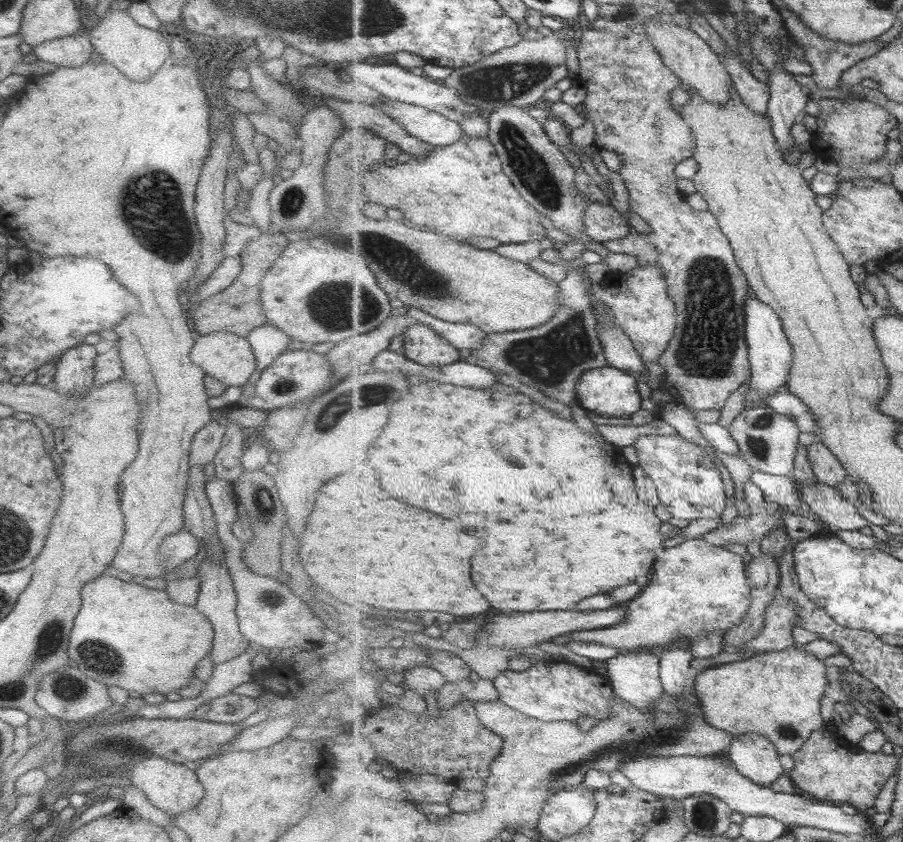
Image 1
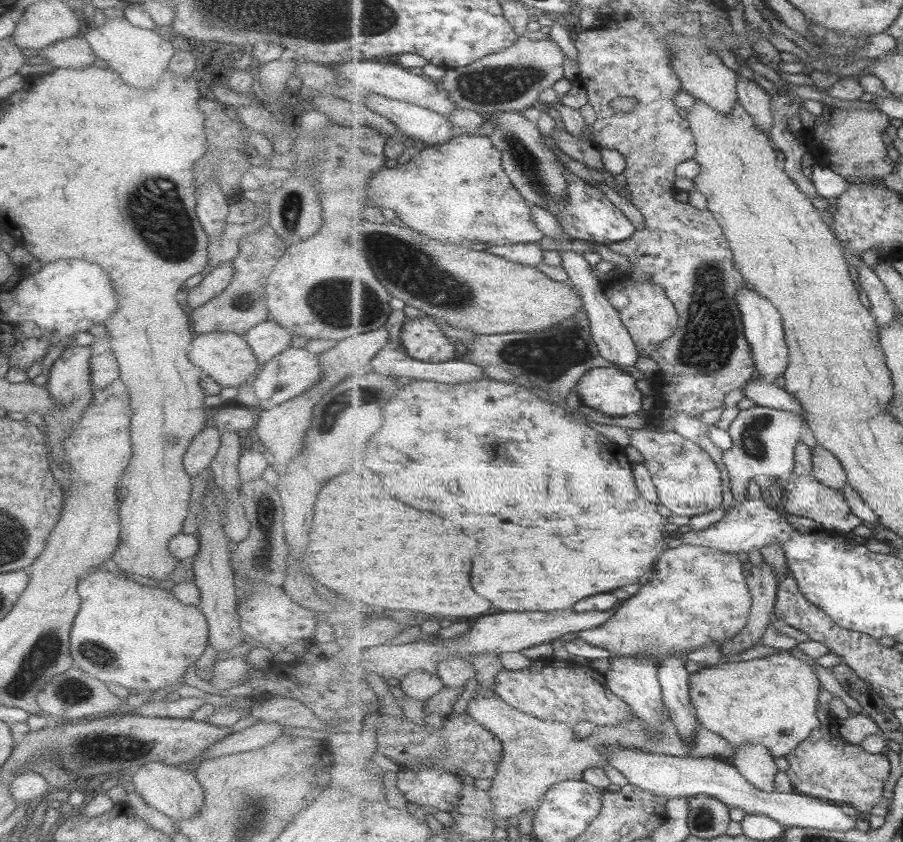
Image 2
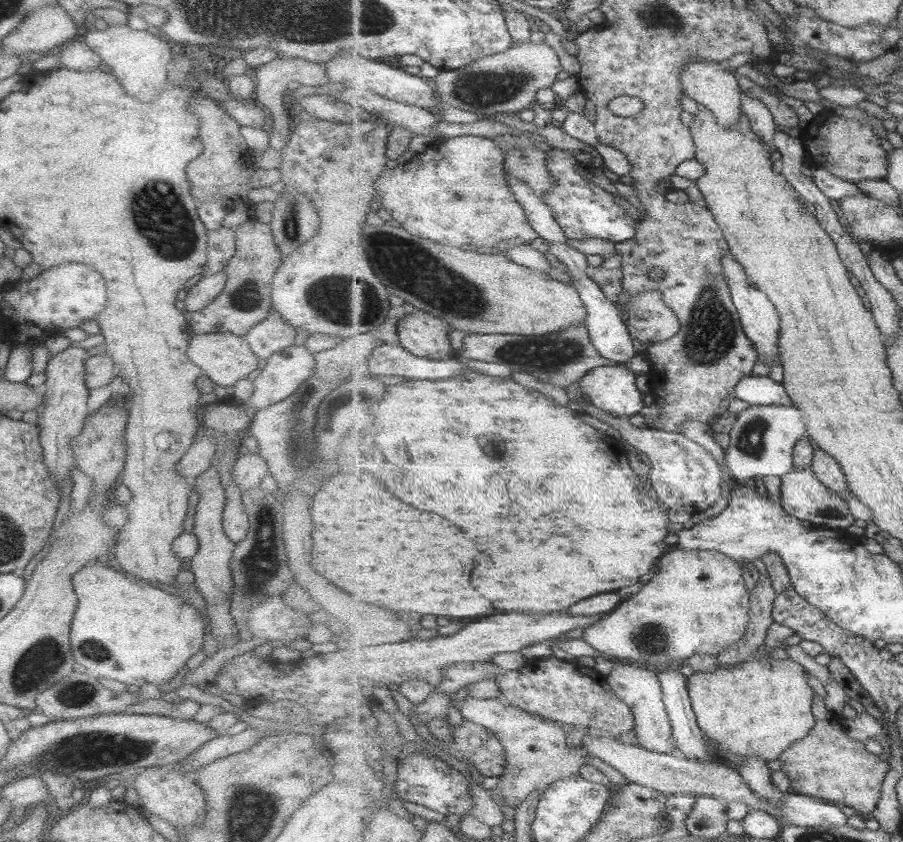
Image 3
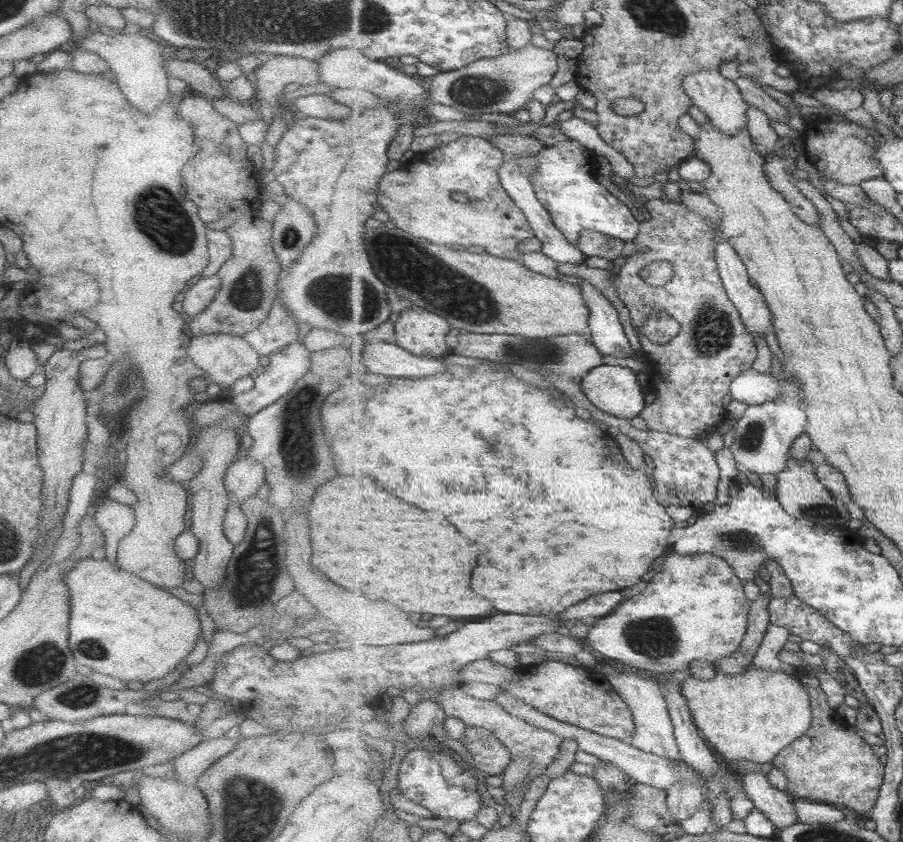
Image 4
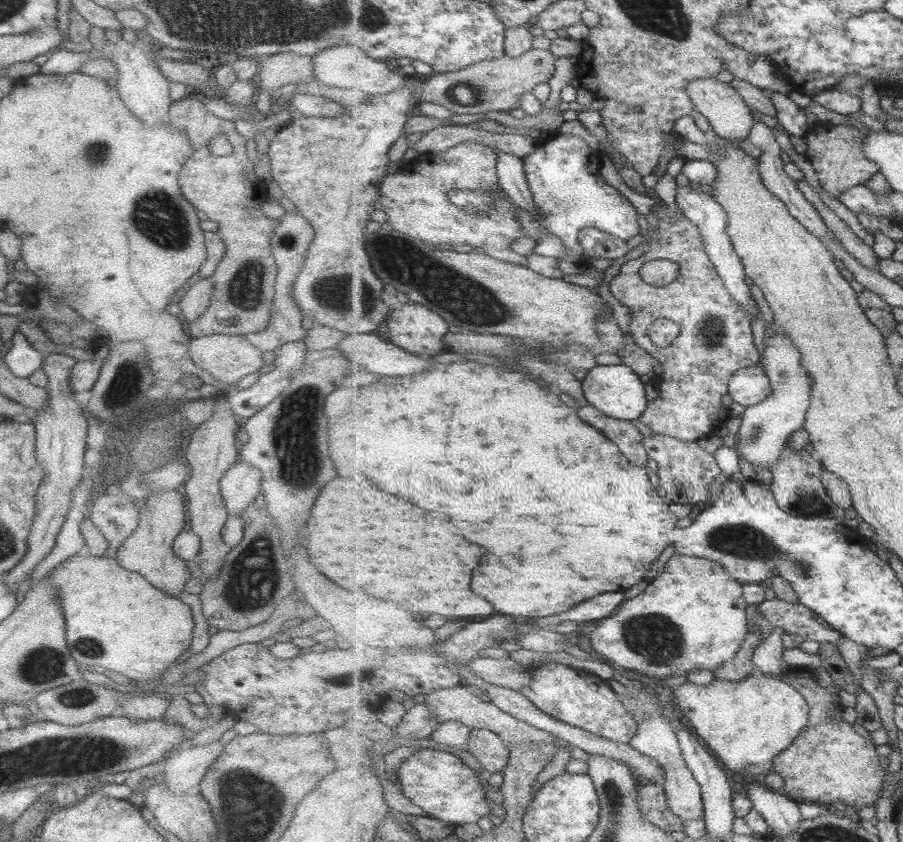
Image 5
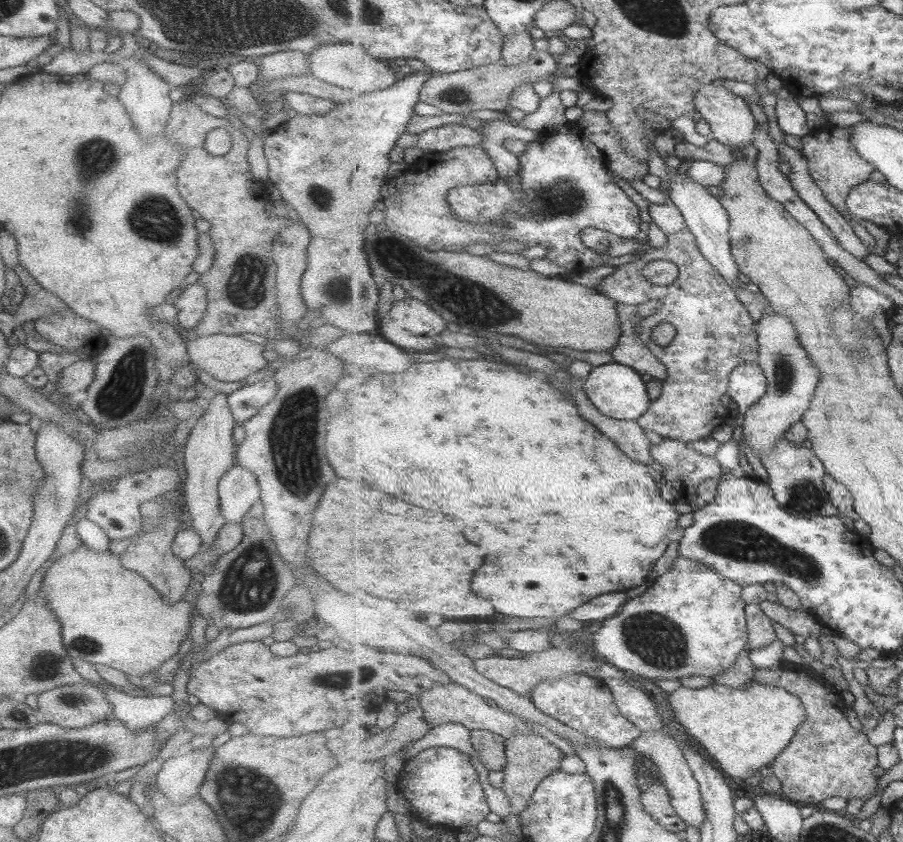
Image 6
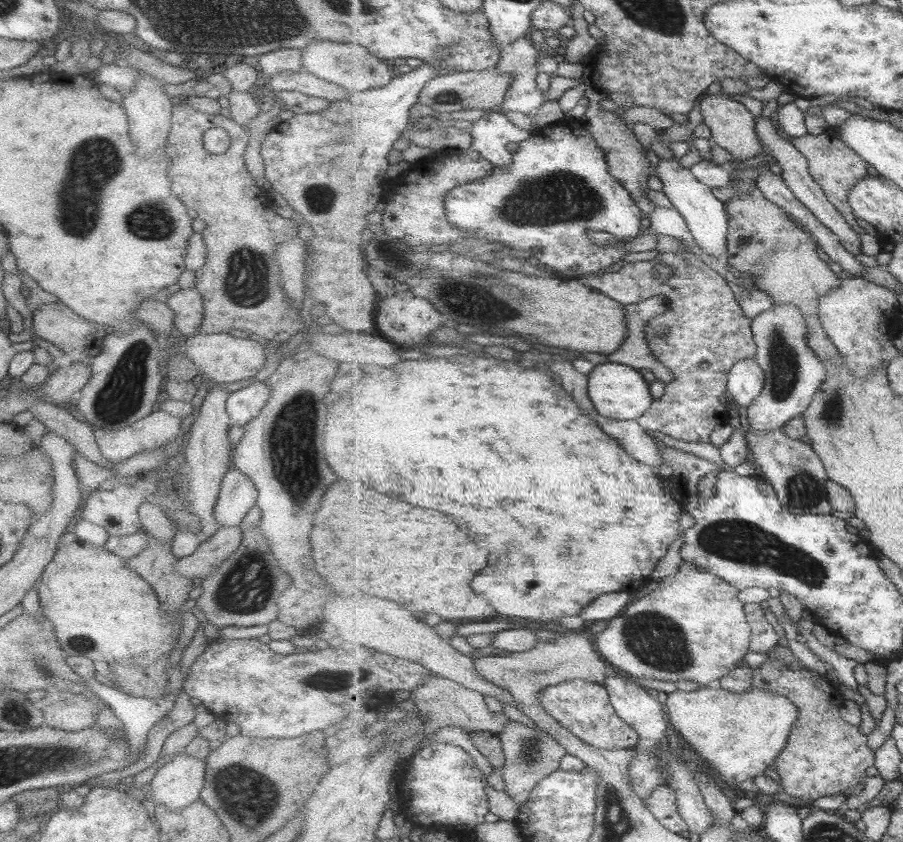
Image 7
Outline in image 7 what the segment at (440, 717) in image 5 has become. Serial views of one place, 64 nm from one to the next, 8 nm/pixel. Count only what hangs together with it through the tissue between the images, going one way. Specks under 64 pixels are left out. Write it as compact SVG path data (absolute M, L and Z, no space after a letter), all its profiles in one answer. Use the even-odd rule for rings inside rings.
M439 675L429 677L421 686L414 688L410 694L417 709L428 716L428 723L424 726L425 734L435 733L446 726L459 726L470 732L489 731L499 734L503 727L511 721L503 713L500 715L491 713L483 701L484 694Z

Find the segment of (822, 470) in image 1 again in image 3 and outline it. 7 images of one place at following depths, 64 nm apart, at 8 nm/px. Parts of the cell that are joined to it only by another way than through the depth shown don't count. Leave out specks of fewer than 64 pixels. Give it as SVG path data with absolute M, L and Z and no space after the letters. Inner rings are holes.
M817 449L814 452L814 461L811 468L819 477L819 481L837 495L844 498L850 492L848 478L841 465L827 451Z

